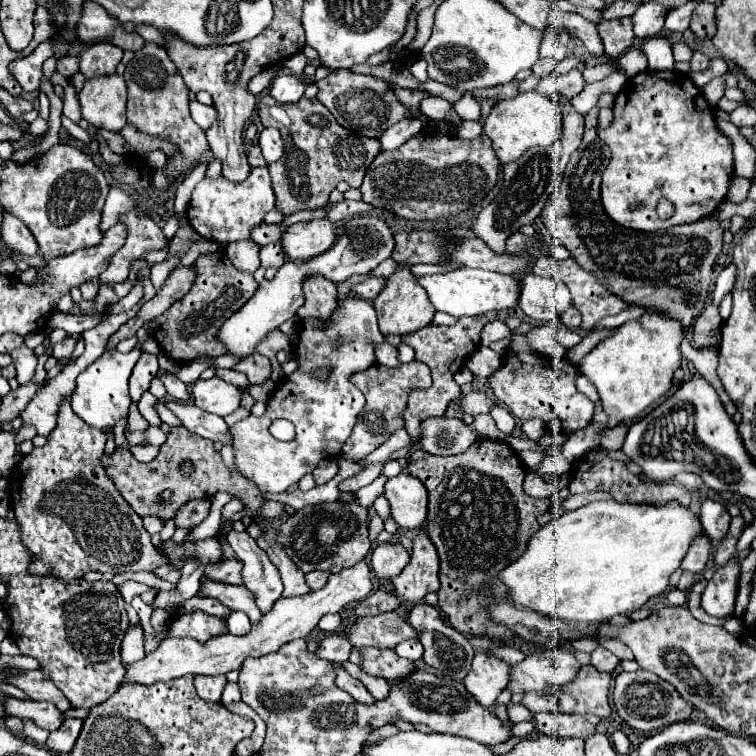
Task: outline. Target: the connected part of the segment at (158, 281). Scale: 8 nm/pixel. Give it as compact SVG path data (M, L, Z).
M170 254L165 261L152 266L150 278L157 292L163 287L171 270L176 267L180 260L179 257Z

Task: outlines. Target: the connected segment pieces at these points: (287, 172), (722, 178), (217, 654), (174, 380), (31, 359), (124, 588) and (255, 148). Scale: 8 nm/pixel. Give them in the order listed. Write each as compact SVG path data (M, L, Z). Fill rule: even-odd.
M269 94L259 100L259 118L263 126L275 126L283 140L285 140L285 152L275 162L269 164L273 192L275 192L275 210L283 216L293 214L297 210L315 210L323 204L327 204L331 190L337 186L337 182L345 180L351 188L359 188L363 182L363 176L369 168L369 164L375 160L375 156L381 152L379 140L359 136L343 126L339 126L333 120L333 114L317 100L301 98L297 104L285 104L289 126L285 126L281 120L271 116L271 106L279 104Z
M645 70L629 78L623 90L617 94L613 114L613 124L607 130L599 130L599 138L611 148L611 162L603 172L601 182L603 208L611 220L625 228L653 232L677 224L697 222L709 216L721 204L727 194L727 184L733 176L733 142L717 130L713 110L709 108L703 92L691 82L687 74L675 70ZM661 198L671 200L675 206L675 214L669 220L659 220L655 212L655 206ZM631 202L641 204L639 212L629 210Z
M361 562L353 568L341 570L337 574L331 574L327 584L319 590L307 592L303 596L291 596L291 598L281 598L273 604L273 608L263 614L261 624L253 626L249 636L233 636L233 634L223 634L213 640L209 640L205 646L197 644L195 640L189 638L163 638L159 648L151 654L147 654L143 660L133 662L125 670L125 682L129 684L143 684L151 686L157 682L173 680L185 674L227 674L231 670L239 670L245 658L259 658L269 652L277 652L283 644L307 636L317 622L321 620L323 614L327 612L339 612L351 602L359 602L371 592L371 570L367 562Z
M165 372L161 376L161 382L165 384L167 388L167 394L173 398L173 400L189 400L189 392L187 392L187 386L171 372Z
M21 346L17 350L11 352L13 356L13 364L17 368L17 382L19 384L27 384L33 380L35 376L35 368L37 368L37 356L31 348L27 346Z
M123 582L121 586L119 586L119 592L123 594L123 598L125 598L125 602L127 604L131 604L131 600L135 598L135 596L139 596L139 594L143 594L150 590L151 588L145 584L139 584L139 582Z
M259 144L253 145L248 148L247 159L251 167L262 167L267 165L262 155Z

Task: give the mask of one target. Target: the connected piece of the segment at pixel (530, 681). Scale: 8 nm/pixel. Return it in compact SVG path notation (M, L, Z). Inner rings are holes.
M555 648L549 652L537 652L511 666L507 690L511 694L551 692L573 682L579 668L581 664L571 650Z

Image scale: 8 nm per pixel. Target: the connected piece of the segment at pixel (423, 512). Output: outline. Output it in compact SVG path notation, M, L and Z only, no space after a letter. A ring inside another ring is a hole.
M401 472L395 478L389 478L385 484L385 496L391 506L395 522L405 530L421 530L427 520L427 492L421 480Z

